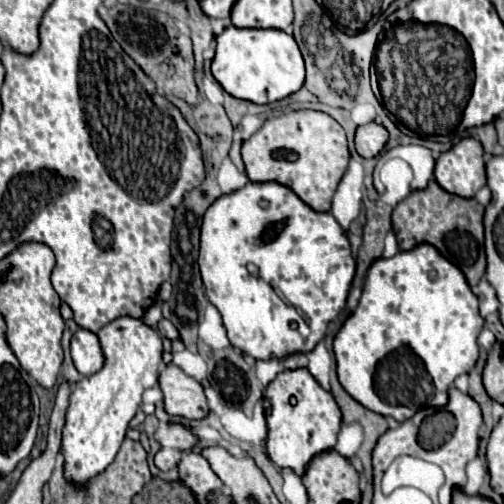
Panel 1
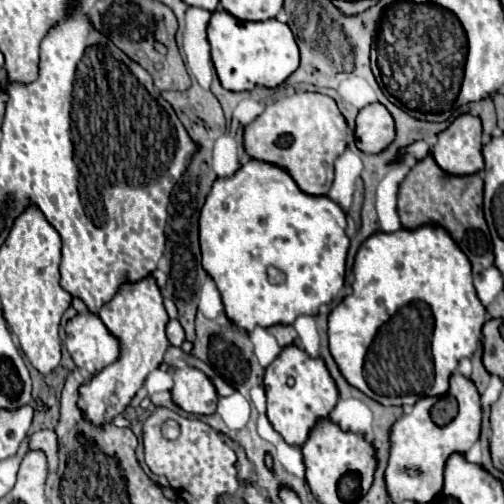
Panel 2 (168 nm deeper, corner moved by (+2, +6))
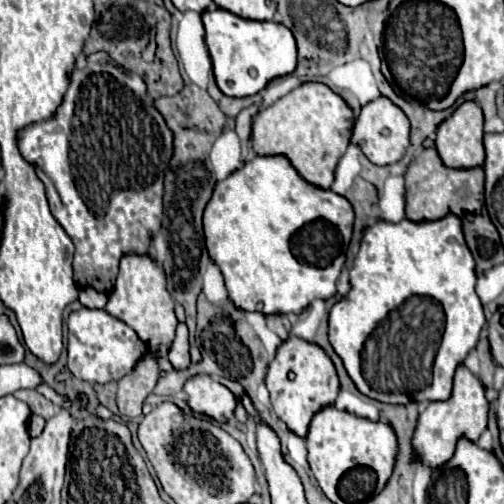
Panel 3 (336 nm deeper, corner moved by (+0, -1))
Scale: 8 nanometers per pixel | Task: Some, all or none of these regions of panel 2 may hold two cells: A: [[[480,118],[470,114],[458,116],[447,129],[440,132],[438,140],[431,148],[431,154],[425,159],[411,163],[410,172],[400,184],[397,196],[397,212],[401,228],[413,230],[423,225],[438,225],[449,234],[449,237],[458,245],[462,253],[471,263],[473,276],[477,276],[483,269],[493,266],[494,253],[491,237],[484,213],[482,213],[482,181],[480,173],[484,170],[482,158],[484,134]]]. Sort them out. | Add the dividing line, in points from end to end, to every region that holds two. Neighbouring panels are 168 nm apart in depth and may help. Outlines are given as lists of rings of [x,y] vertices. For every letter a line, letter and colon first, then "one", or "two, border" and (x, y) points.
A: two, border (431, 154), (433, 160), (449, 174), (479, 174)

